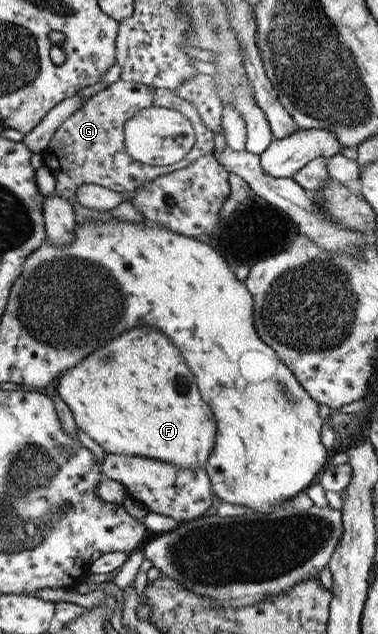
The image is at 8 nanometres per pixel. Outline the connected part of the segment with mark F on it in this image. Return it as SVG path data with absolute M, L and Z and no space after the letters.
M134 327L122 333L104 347L83 357L57 380L57 396L70 409L76 427L102 447L105 453L137 455L190 469L205 465L215 440L214 416L198 395L192 373L182 363L180 353L158 329Z

